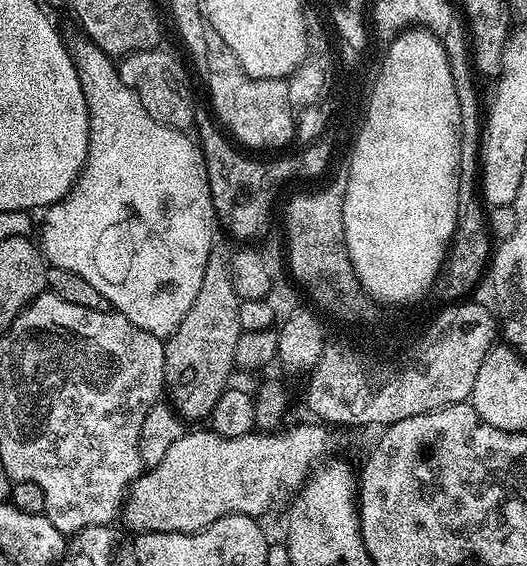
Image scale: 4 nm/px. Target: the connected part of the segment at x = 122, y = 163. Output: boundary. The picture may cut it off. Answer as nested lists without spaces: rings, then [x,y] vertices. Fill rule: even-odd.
[[[76,35],[76,40],[66,41],[67,52],[73,58],[73,66],[77,70],[77,78],[81,78],[81,90],[85,94],[85,102],[89,110],[89,142],[87,143],[87,165],[83,168],[82,175],[76,181],[74,188],[68,193],[64,200],[52,204],[50,208],[42,213],[43,216],[43,244],[41,240],[41,251],[50,267],[69,270],[73,274],[85,278],[111,303],[112,309],[120,312],[133,326],[141,326],[149,334],[166,338],[171,336],[177,326],[189,314],[189,306],[193,306],[193,298],[197,298],[197,290],[201,290],[201,277],[205,275],[205,262],[211,253],[211,246],[216,239],[217,217],[215,207],[211,201],[209,190],[209,178],[203,161],[203,151],[199,149],[194,139],[187,137],[186,131],[178,128],[171,128],[167,124],[157,122],[141,106],[137,94],[125,82],[121,82],[116,61],[107,55],[101,46],[94,44],[88,36]]]

